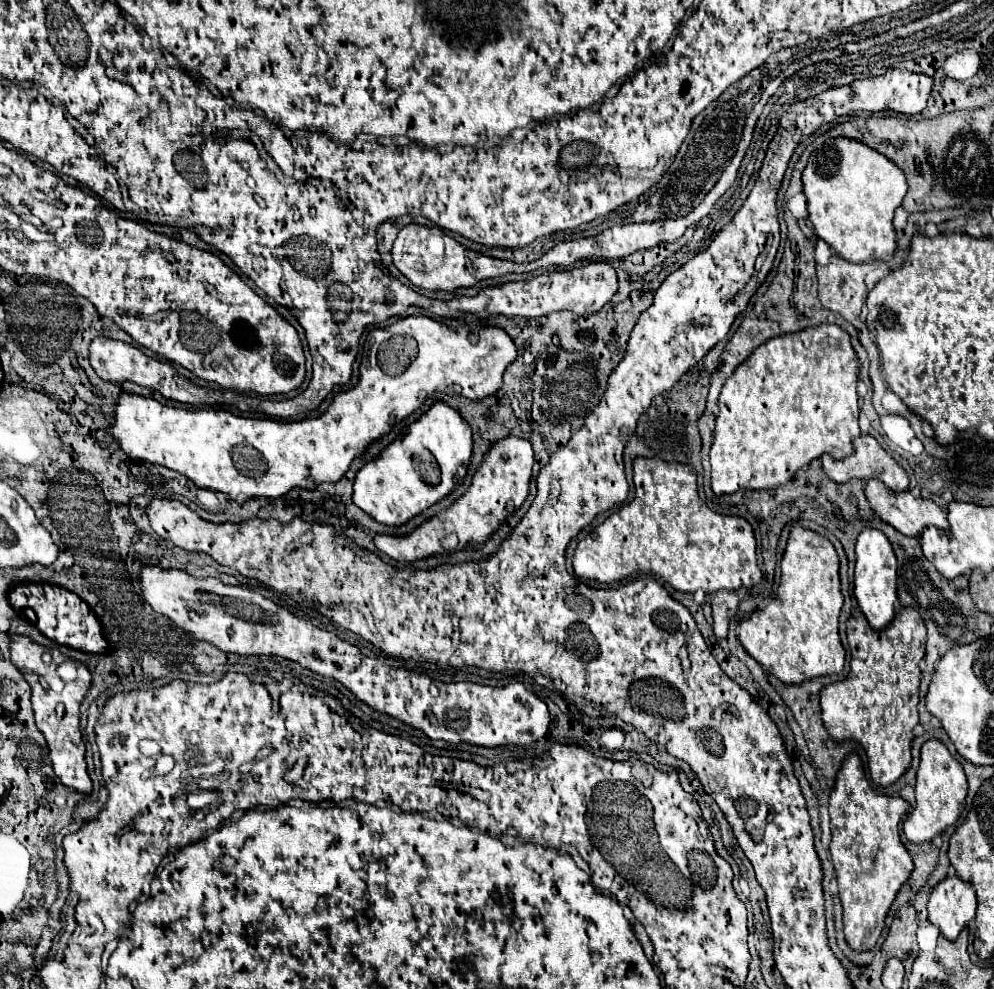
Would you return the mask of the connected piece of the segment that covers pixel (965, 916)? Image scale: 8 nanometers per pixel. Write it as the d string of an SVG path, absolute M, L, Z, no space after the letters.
M957 875L939 881L929 895L927 911L929 921L941 929L941 933L955 941L961 929L975 917L977 897L973 885L965 883Z

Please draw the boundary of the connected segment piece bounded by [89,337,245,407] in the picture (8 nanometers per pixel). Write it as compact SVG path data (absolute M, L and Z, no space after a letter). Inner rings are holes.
M97 337L91 347L89 347L91 355L91 367L95 369L95 373L109 383L121 383L121 381L131 381L135 385L141 387L149 387L153 391L159 391L165 399L177 399L179 403L197 403L197 397L201 397L203 403L209 405L243 405L245 397L237 395L235 391L215 391L215 389L207 389L207 387L195 387L189 379L185 379L179 373L173 373L172 365L167 361L159 361L159 359L151 359L147 355L143 355L141 349L127 345L123 341L115 341L109 337ZM197 395L197 397L193 397Z

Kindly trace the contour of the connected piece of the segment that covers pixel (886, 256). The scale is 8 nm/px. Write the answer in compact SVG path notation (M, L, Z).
M831 139L811 153L803 169L803 193L817 237L839 257L853 263L889 261L893 257L897 235L891 221L907 193L907 181L901 169L887 161L887 157L859 141Z

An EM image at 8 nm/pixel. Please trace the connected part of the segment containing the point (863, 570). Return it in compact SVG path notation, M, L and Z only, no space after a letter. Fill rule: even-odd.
M863 529L857 537L855 545L857 563L855 563L855 597L865 613L869 625L873 629L883 629L895 617L897 605L897 559L887 541L887 537L879 529Z

